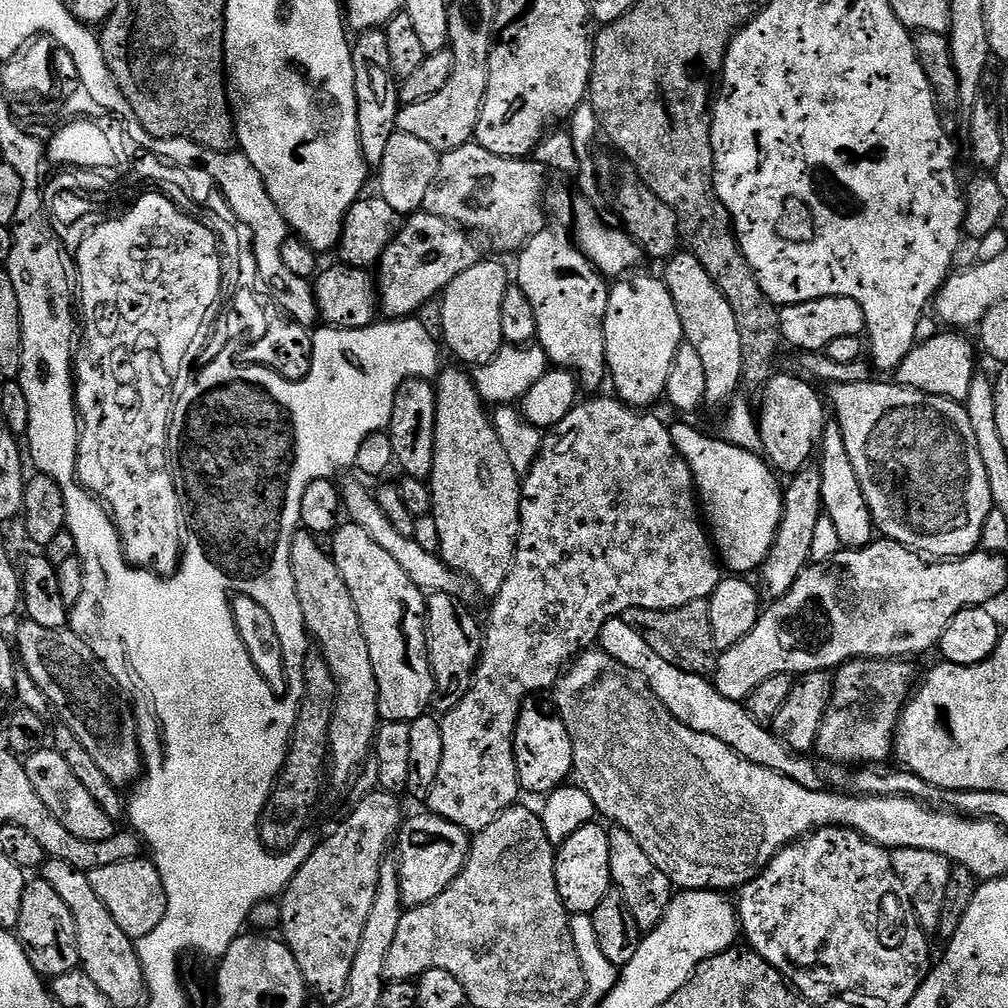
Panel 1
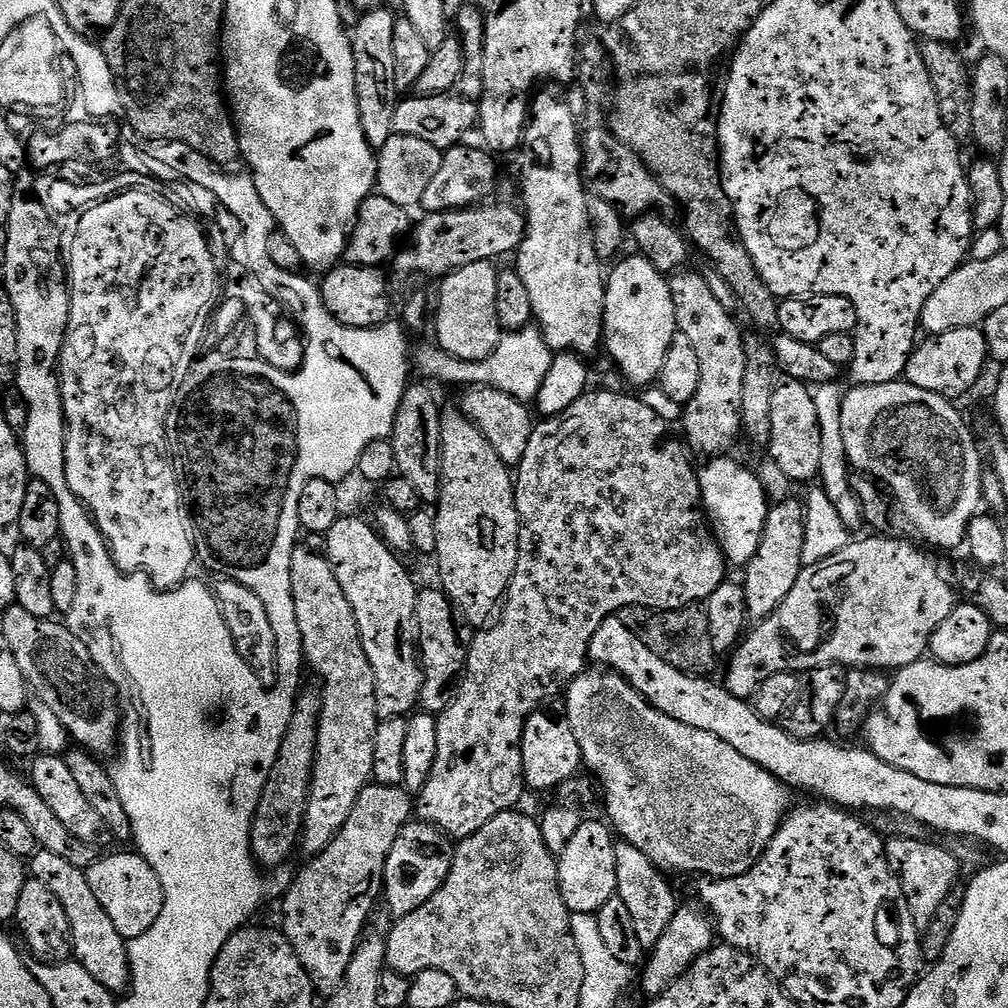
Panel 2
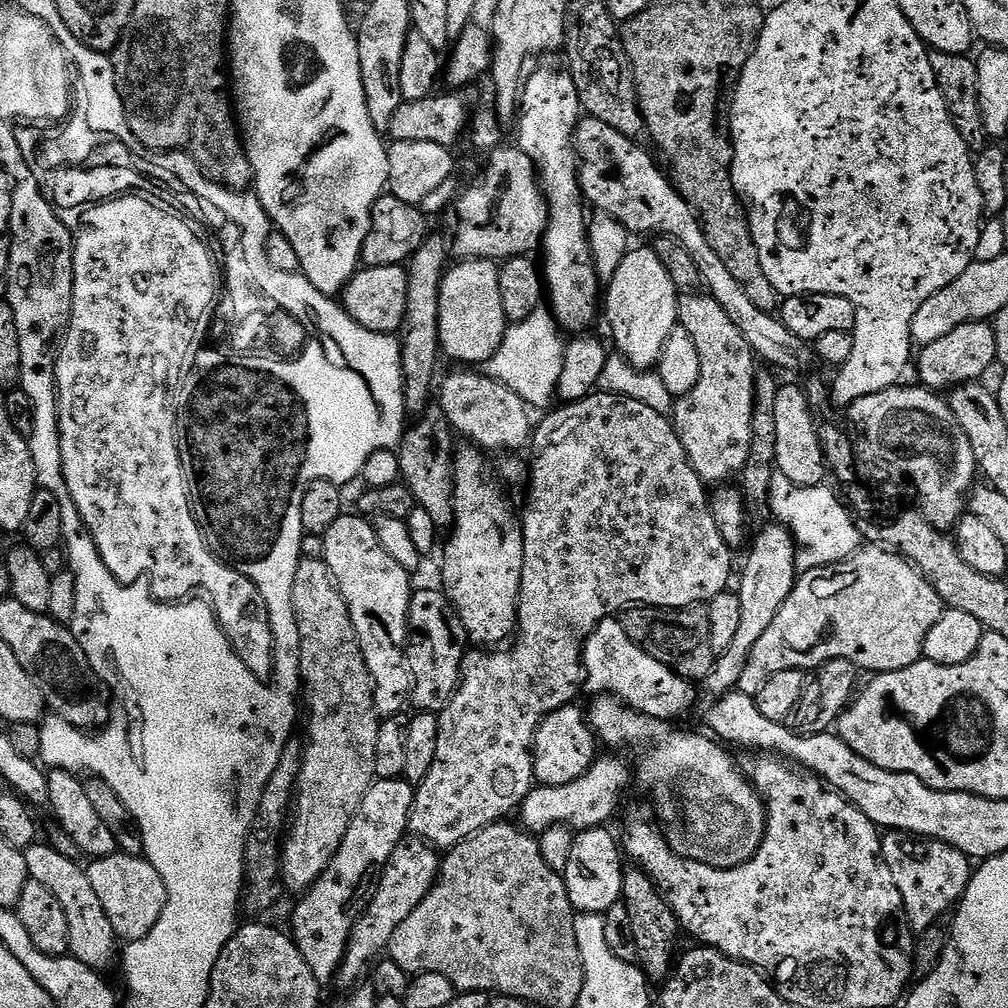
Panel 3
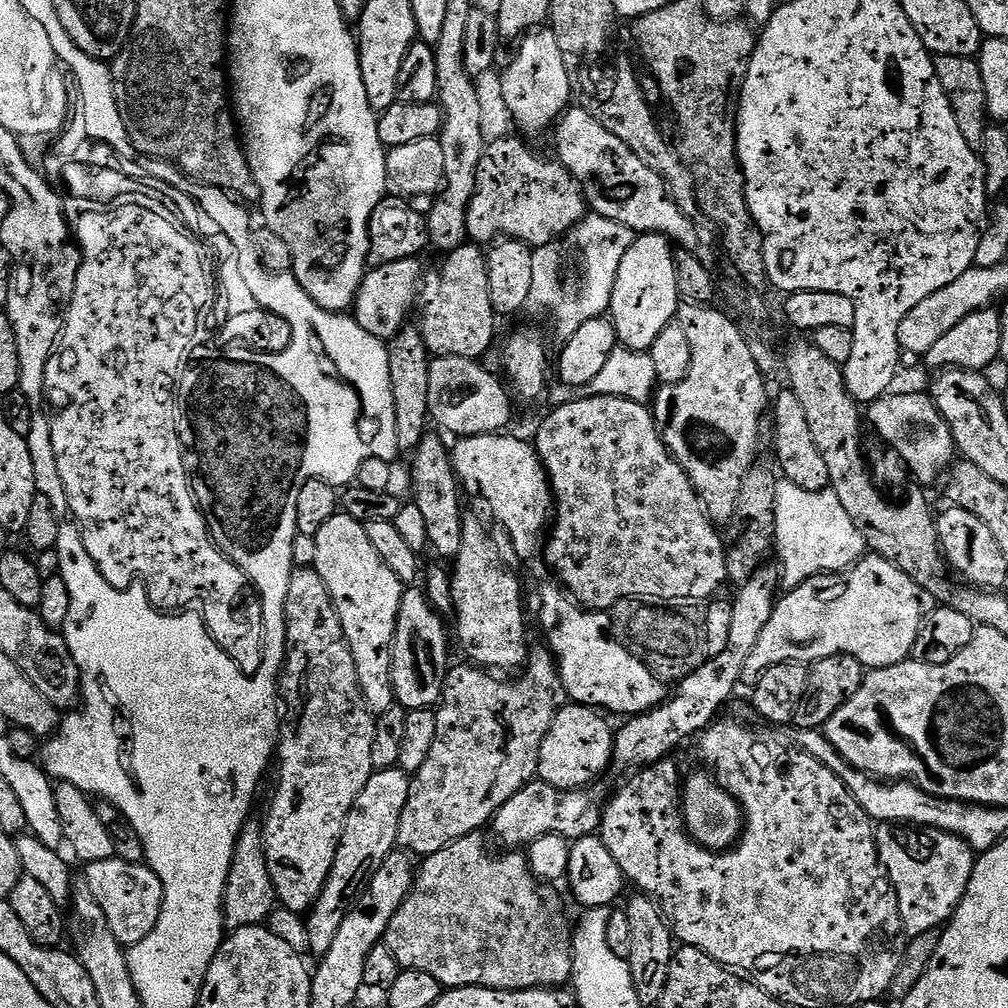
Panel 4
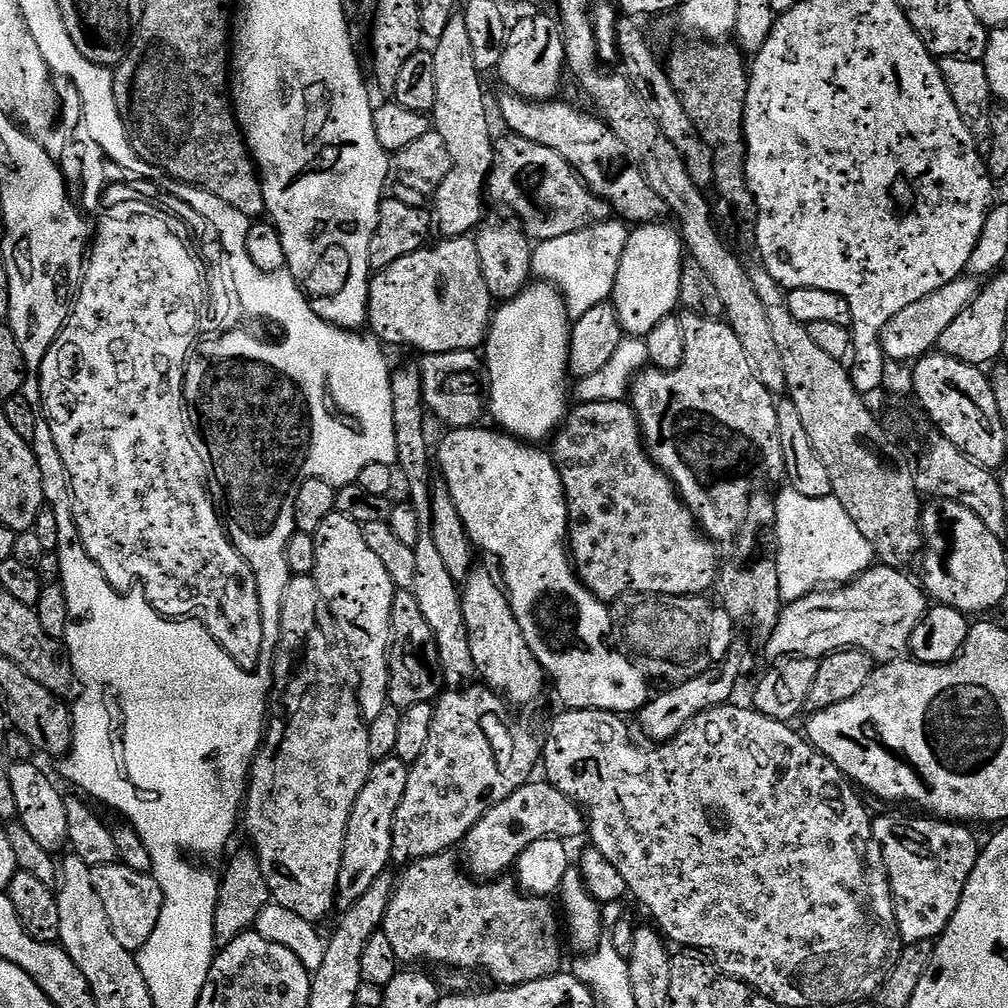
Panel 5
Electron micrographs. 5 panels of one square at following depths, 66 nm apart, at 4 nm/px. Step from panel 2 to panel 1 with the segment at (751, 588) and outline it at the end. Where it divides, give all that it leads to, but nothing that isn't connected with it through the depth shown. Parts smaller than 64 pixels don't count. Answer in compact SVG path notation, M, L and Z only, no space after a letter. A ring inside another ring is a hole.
M819 467L803 468L789 480L792 481L783 489L784 513L781 514L781 524L778 526L772 549L762 567L762 574L764 574L762 588L767 595L769 592L772 598L785 596L794 586L796 579L808 567L812 560L811 547L814 546L815 531L824 511L822 474Z

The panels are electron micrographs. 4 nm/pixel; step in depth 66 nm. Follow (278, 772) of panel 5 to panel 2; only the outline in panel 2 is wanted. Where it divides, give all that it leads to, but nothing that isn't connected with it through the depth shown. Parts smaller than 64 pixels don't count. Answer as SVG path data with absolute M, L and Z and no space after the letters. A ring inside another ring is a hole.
M307 546L296 547L290 562L290 586L294 594L294 614L298 618L298 630L302 634L304 658L307 667L309 669L312 667L317 672L313 673L324 689L316 762L312 771L312 792L308 795L302 833L302 852L304 848L305 857L311 858L326 850L326 846L330 846L330 842L336 837L346 818L350 818L350 810L354 810L358 794L362 794L364 787L373 779L375 735L378 734L381 718L376 701L374 670L366 658L354 610L342 586L338 586L338 578L327 555Z

